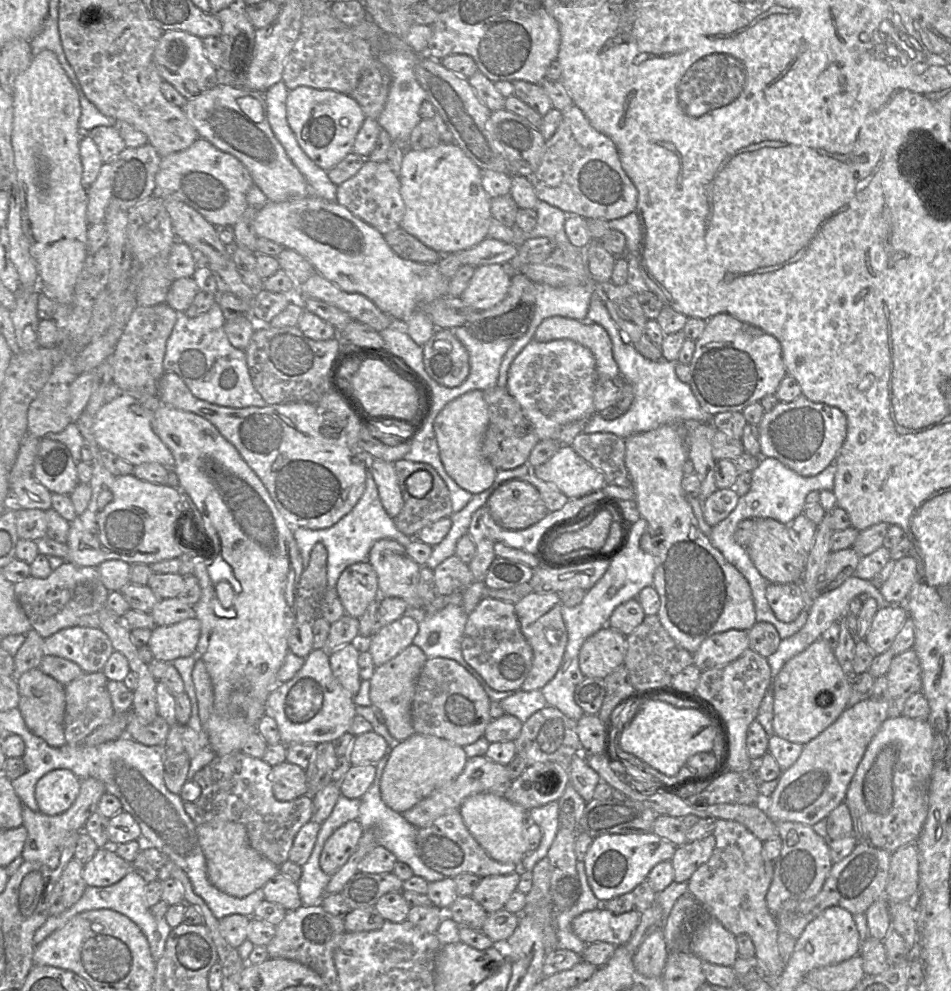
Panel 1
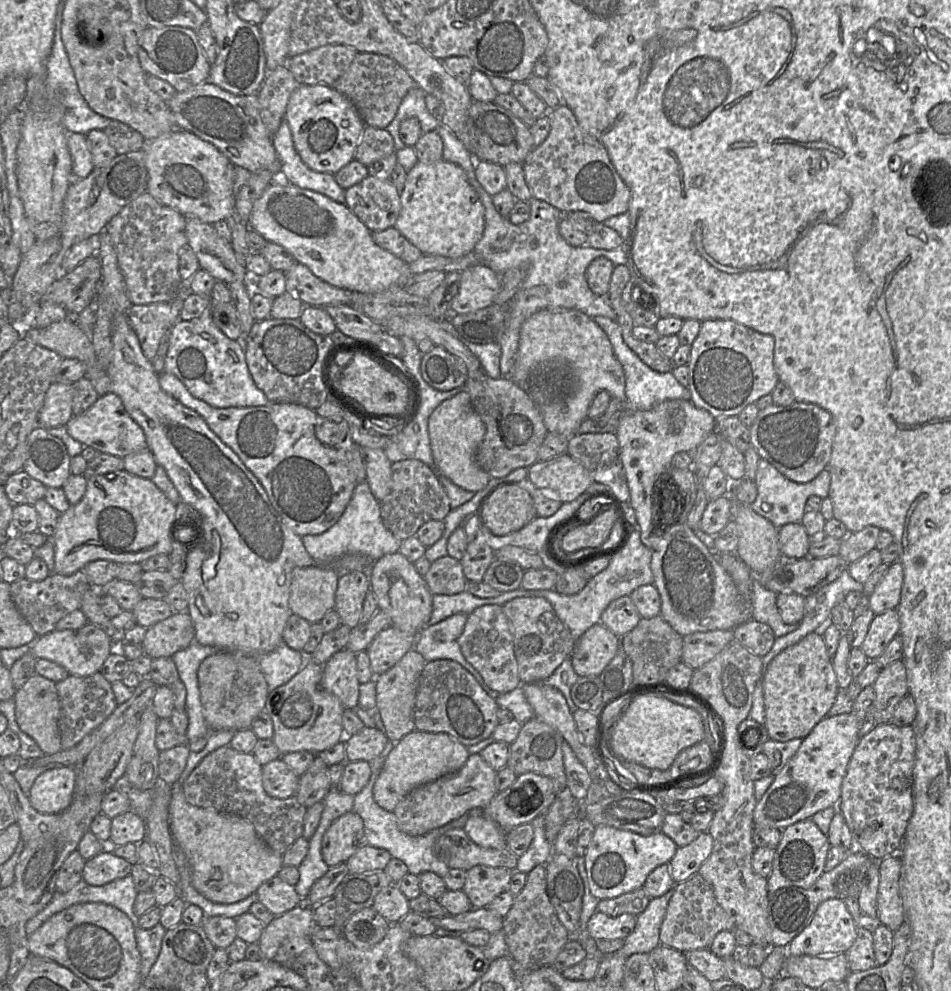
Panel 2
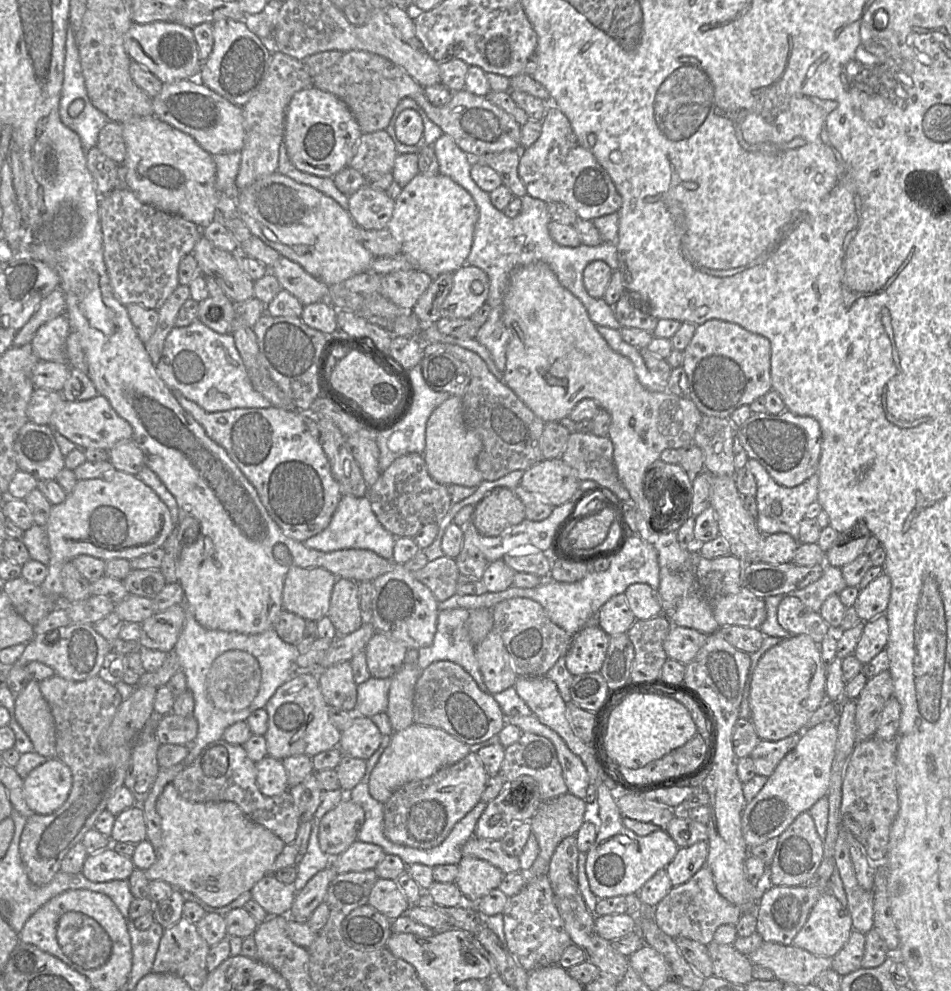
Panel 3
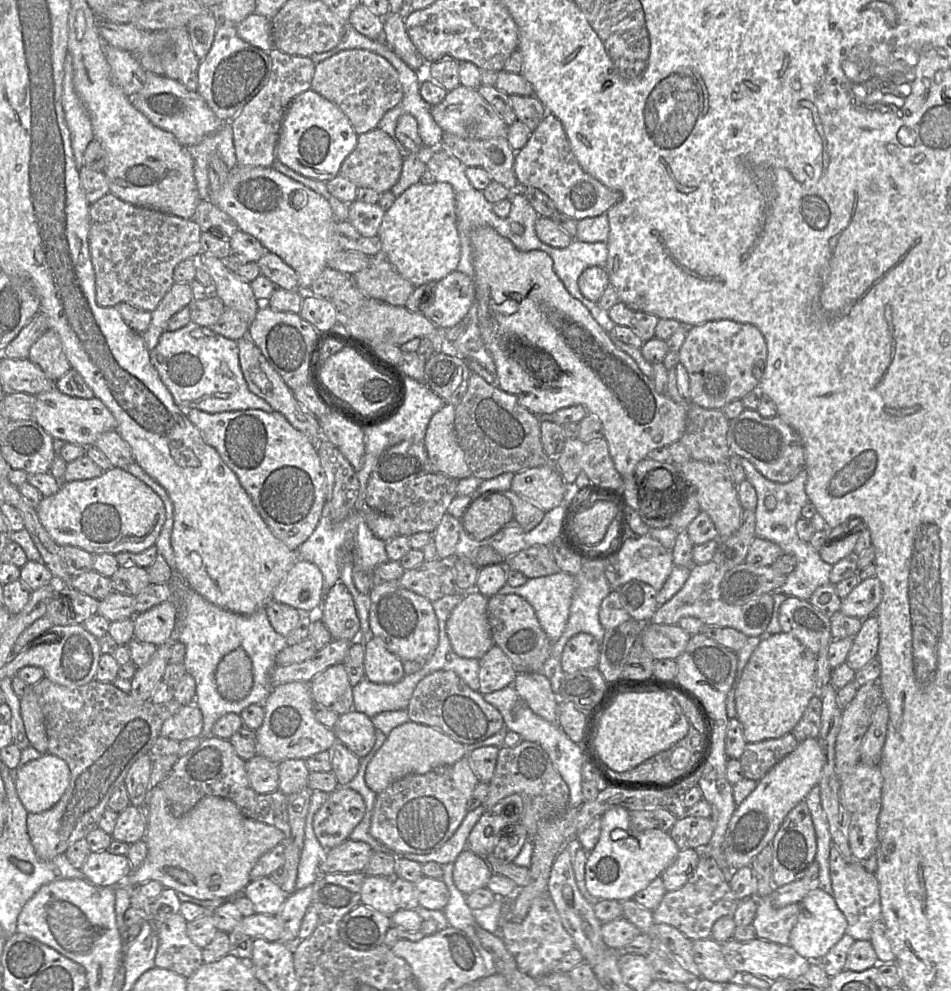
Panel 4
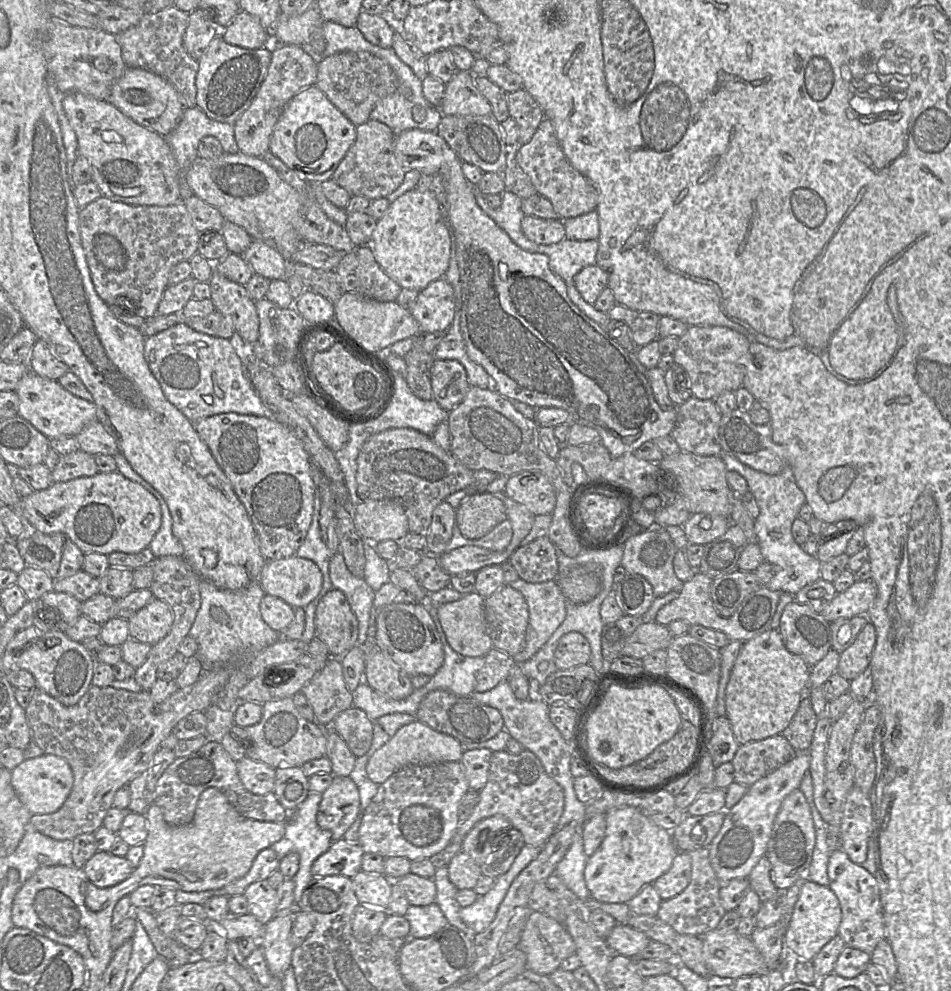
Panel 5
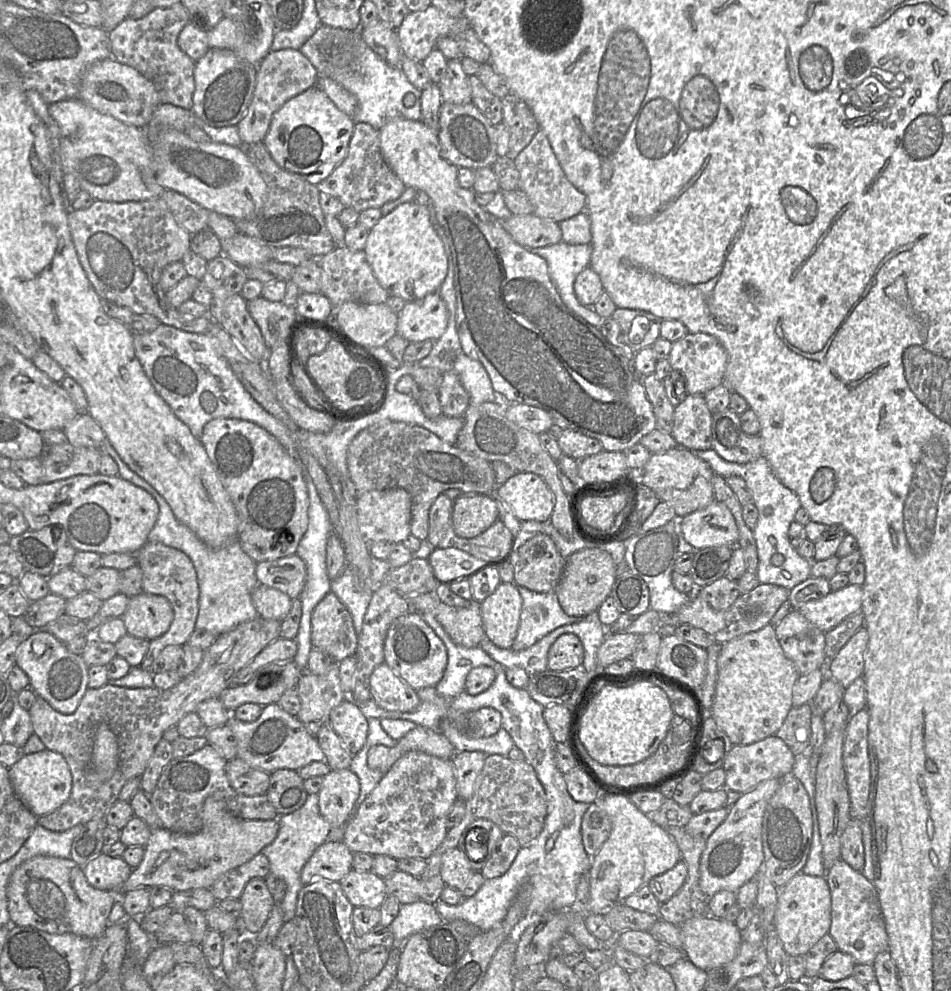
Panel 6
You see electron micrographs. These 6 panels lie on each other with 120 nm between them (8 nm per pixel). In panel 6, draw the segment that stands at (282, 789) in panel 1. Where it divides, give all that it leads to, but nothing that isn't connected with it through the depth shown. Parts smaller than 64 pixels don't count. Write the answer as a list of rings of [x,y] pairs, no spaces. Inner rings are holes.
[[[241,758],[227,760],[225,772],[231,787],[245,796],[266,794],[270,773],[247,764]]]

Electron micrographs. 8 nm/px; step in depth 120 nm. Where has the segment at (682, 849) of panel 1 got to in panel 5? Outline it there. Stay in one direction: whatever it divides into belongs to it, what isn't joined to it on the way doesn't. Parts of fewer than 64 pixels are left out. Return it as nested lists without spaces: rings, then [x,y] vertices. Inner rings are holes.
[[[679,851],[671,867],[652,882],[652,886],[662,900],[672,898],[682,892],[691,880],[691,858],[688,852]]]

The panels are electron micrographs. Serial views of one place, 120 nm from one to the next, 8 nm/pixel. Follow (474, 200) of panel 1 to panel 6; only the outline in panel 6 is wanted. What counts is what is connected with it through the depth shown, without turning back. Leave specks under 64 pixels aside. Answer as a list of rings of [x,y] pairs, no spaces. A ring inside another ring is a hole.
[[[413,201],[402,203],[381,217],[370,229],[363,251],[379,284],[389,295],[406,302],[438,292],[447,275],[448,258],[430,222],[429,210]]]

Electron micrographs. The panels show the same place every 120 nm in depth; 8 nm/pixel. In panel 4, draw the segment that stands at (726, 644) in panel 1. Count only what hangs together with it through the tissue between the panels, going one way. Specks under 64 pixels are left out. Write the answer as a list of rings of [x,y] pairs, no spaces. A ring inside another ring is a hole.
[[[647,623],[641,631],[641,641],[651,656],[676,659],[686,648],[691,635],[678,625]]]

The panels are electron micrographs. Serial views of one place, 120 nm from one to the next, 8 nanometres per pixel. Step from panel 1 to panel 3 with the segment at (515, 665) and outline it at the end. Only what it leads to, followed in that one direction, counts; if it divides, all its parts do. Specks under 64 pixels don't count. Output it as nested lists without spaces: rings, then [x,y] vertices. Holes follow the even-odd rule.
[[[494,628],[475,647],[475,655],[488,693],[500,693],[515,685],[518,675],[500,634]]]

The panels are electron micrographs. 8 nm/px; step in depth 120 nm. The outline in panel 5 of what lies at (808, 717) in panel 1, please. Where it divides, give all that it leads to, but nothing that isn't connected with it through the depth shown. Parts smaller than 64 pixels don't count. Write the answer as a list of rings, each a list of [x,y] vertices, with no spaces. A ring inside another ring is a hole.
[[[769,628],[743,643],[726,687],[725,709],[740,745],[781,734],[808,693],[811,667],[784,645],[778,630]]]

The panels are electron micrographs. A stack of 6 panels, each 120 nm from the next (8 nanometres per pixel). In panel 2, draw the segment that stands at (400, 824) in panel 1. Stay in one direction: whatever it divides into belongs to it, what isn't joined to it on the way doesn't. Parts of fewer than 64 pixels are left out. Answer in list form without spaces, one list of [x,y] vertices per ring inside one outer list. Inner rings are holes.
[[[388,740],[387,744],[385,745],[382,753],[370,761],[370,767],[371,767],[371,776],[366,784],[366,786],[354,796],[354,808],[353,811],[356,812],[363,820],[364,823],[364,842],[370,846],[376,847],[376,848],[383,848],[387,850],[392,858],[397,858],[401,861],[403,861],[407,868],[409,873],[414,874],[418,876],[419,874],[423,872],[434,872],[441,878],[443,878],[449,871],[449,867],[440,861],[433,853],[433,846],[435,842],[438,840],[438,838],[444,834],[446,831],[454,829],[454,828],[464,828],[467,819],[469,816],[472,815],[479,815],[483,814],[483,809],[472,809],[465,815],[461,816],[460,818],[453,820],[452,822],[433,829],[429,831],[428,833],[421,835],[421,836],[410,836],[404,832],[402,832],[396,822],[396,817],[393,812],[388,812],[381,808],[373,797],[373,787],[375,784],[375,781],[380,774],[380,771],[382,770],[383,764],[391,752],[391,750],[394,747],[394,743],[390,740]]]

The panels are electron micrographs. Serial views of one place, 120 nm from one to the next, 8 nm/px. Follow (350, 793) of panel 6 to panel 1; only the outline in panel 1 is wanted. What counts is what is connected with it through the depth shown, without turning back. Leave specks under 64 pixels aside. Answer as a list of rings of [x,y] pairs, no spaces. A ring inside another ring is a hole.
[[[352,820],[332,833],[320,855],[320,867],[324,873],[332,876],[348,861],[356,850],[363,832],[360,823]]]

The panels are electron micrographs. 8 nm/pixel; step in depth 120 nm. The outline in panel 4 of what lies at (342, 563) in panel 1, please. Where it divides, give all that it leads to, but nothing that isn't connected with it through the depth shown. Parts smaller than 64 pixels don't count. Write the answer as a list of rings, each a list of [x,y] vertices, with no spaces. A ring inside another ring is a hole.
[[[326,504],[323,508],[323,512],[321,518],[319,520],[318,525],[312,534],[304,541],[303,544],[297,550],[299,559],[308,560],[316,563],[320,568],[323,578],[323,600],[326,594],[329,592],[331,587],[333,587],[336,582],[340,581],[340,566],[338,562],[338,552],[340,550],[347,550],[347,552],[353,552],[353,566],[358,565],[361,567],[366,573],[373,575],[374,569],[383,563],[389,561],[387,552],[386,552],[386,542],[378,537],[376,537],[372,531],[369,529],[366,524],[363,512],[359,512],[357,510],[352,511],[344,520],[340,522],[333,522],[329,514],[329,506]]]

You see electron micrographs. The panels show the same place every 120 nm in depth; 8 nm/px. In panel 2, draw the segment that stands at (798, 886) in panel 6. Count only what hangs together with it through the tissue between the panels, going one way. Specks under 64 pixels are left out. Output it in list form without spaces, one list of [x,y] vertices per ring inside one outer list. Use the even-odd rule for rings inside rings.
[[[828,899],[818,906],[807,927],[789,943],[787,955],[820,956],[846,953],[855,942],[857,931],[858,927],[845,902],[840,899]]]

